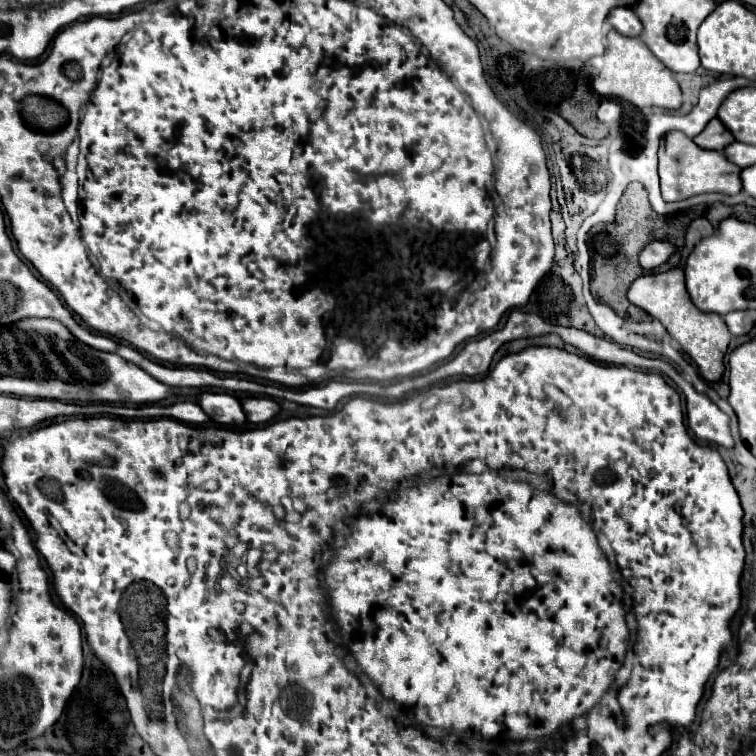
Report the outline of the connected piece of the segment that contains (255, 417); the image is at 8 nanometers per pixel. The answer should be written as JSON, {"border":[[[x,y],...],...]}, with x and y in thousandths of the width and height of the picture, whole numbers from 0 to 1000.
{"border":[[[319,526],[319,540],[327,550],[329,558],[335,561],[348,561],[356,558],[366,545],[369,545],[369,534],[361,526]]]}

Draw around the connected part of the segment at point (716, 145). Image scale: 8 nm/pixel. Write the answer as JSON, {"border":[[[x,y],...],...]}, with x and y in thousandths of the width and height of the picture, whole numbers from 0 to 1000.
{"border":[[[943,156],[943,159],[933,167],[933,172],[930,172],[925,180],[919,180],[917,185],[919,185],[922,193],[927,193],[927,196],[933,196],[933,198],[956,198],[959,190],[967,190],[972,183],[970,183],[970,177],[954,164],[951,156]]]}

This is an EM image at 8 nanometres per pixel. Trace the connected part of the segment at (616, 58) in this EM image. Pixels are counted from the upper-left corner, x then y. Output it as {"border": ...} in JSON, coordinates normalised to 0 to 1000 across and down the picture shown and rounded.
{"border":[[[813,40],[803,45],[800,85],[792,101],[784,106],[784,116],[798,130],[824,130],[843,143],[869,140],[880,146],[896,146],[901,140],[901,116],[890,98],[858,69],[848,50],[832,50]]]}

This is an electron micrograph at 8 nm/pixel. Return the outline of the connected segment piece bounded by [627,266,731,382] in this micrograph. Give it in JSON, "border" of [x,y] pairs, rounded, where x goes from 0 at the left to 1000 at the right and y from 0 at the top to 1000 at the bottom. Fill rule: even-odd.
{"border":[[[903,352],[877,360],[877,362],[856,362],[856,365],[845,365],[835,381],[832,381],[832,397],[851,407],[856,415],[861,415],[864,421],[869,421],[882,439],[898,452],[898,458],[914,471],[914,476],[922,481],[925,495],[935,503],[935,505],[948,505],[956,492],[959,492],[959,466],[964,458],[964,437],[962,429],[956,423],[956,418],[951,415],[933,415],[927,413],[914,397],[911,389],[903,378],[906,368],[903,368]]]}

